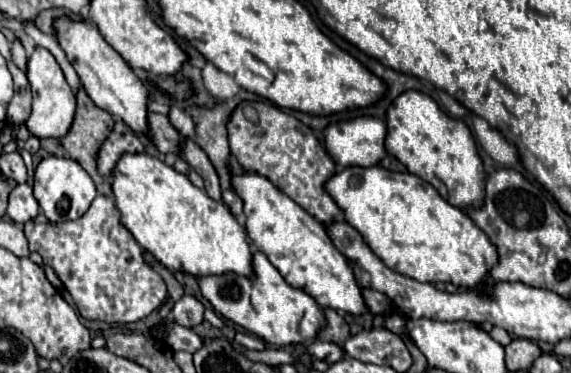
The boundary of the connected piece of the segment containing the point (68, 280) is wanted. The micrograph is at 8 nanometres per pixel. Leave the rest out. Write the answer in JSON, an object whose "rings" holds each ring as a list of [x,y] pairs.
{"rings":[[[98,195],[90,209],[76,221],[50,223],[40,213],[24,223],[30,251],[40,253],[42,261],[56,271],[58,279],[70,291],[80,315],[86,319],[100,319],[106,323],[140,321],[158,309],[166,297],[166,283],[144,263],[142,247],[118,221],[120,211],[114,201]]]}

